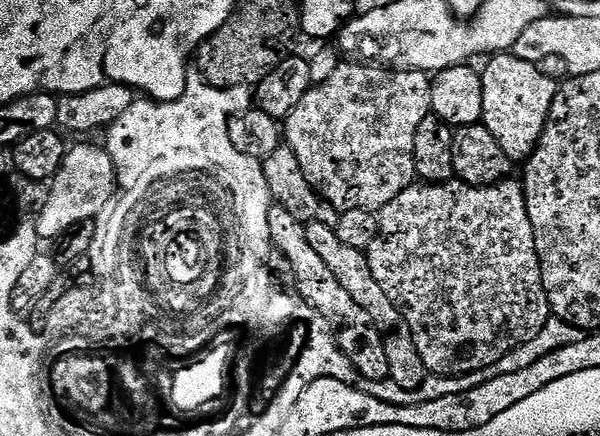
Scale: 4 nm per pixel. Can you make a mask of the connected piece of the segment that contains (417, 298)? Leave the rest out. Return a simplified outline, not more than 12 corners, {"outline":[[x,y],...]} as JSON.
{"outline":[[523,182],[407,187],[370,273],[433,375],[550,318]]}

